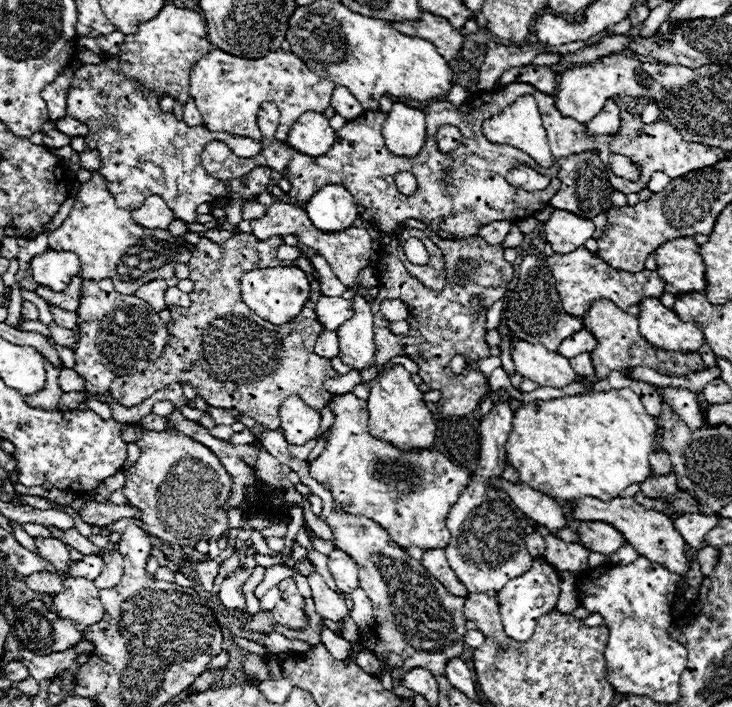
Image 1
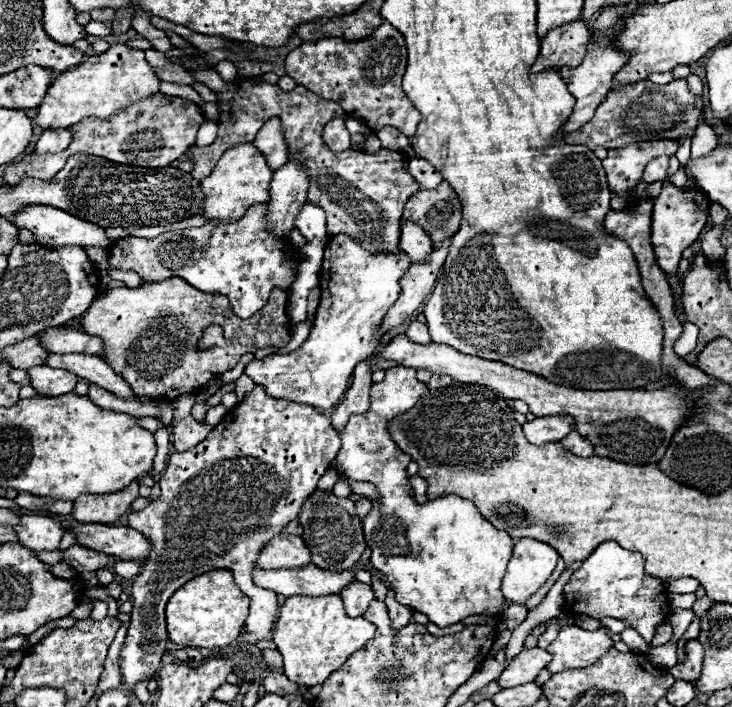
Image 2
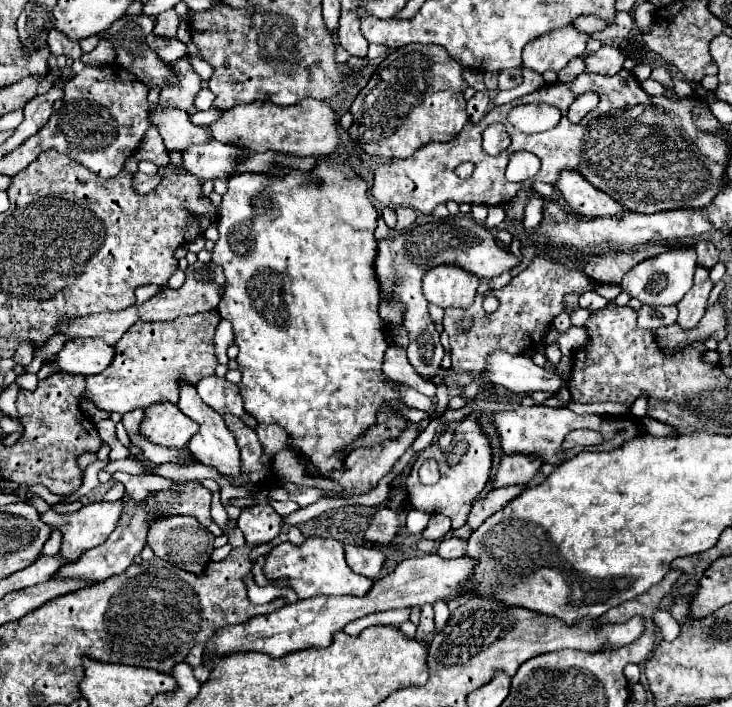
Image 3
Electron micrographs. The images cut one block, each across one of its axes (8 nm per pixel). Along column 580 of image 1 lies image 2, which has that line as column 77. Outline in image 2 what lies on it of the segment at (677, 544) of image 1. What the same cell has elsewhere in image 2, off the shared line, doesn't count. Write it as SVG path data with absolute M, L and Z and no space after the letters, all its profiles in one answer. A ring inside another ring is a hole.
M132 482L128 488L114 494L86 494L74 500L72 516L78 522L94 524L114 524L124 516L130 504L138 498L138 482Z

